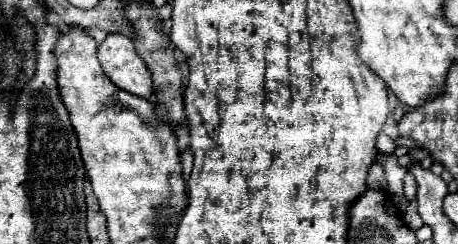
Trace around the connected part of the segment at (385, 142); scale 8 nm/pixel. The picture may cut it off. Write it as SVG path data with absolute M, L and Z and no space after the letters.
M381 133L379 141L377 141L377 149L379 149L379 153L383 153L383 155L389 157L389 155L395 153L395 141L391 137L387 137L385 133Z

